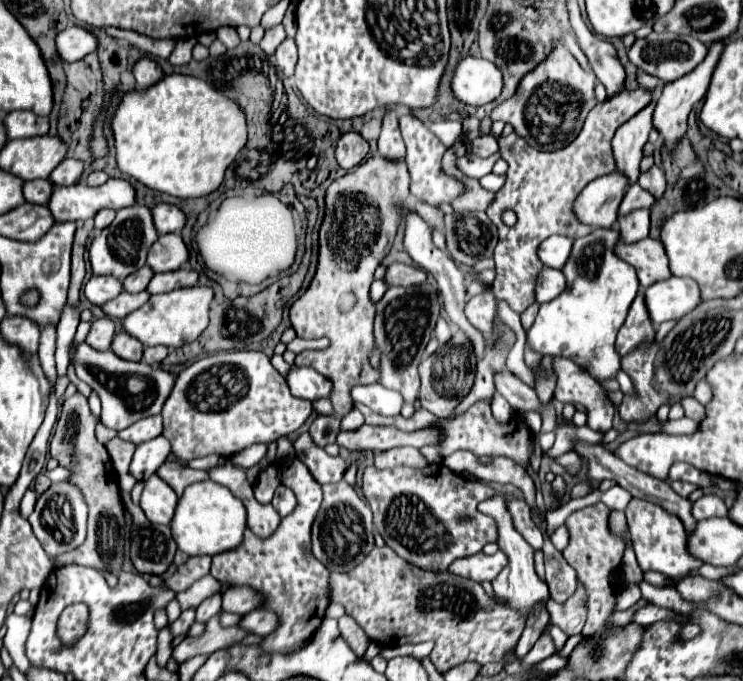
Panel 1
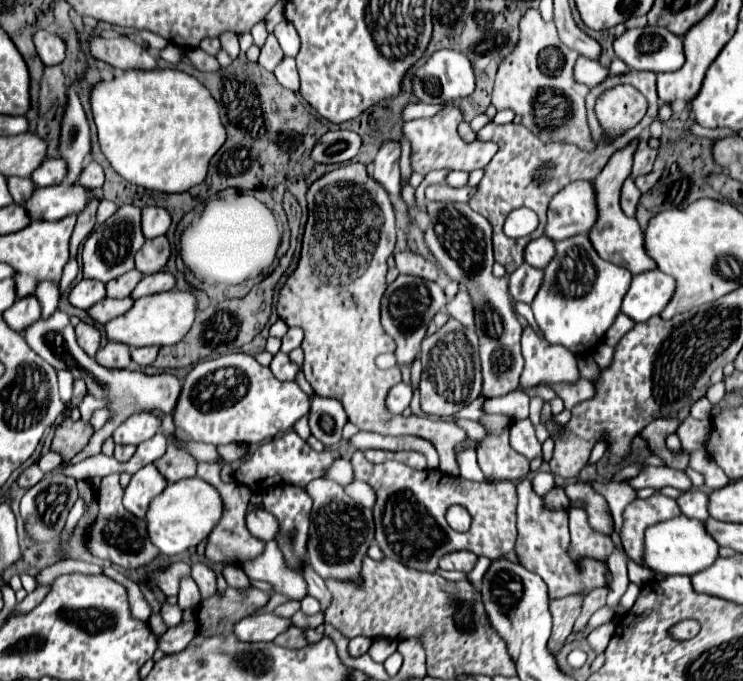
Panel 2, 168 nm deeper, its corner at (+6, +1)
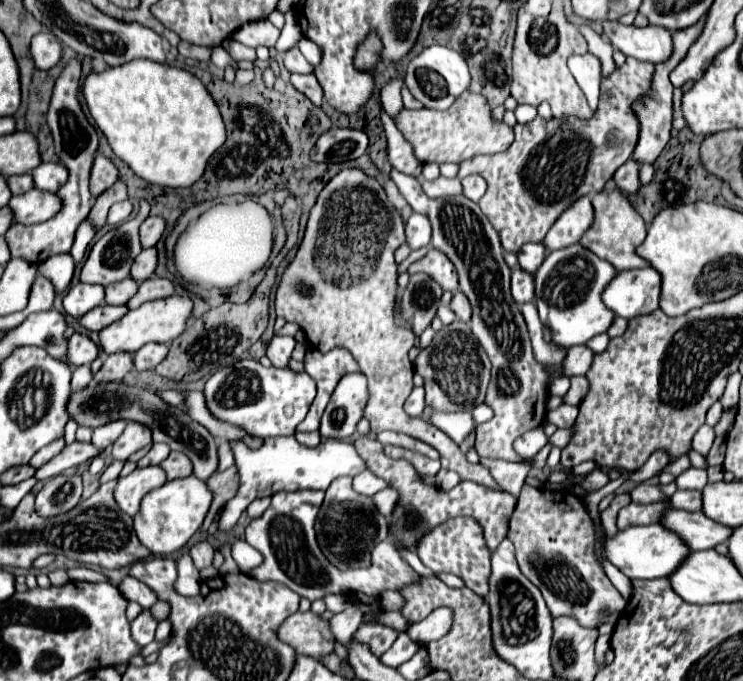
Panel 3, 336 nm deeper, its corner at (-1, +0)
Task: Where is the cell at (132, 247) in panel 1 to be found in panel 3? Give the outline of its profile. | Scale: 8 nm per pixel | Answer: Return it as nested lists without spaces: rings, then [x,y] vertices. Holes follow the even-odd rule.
[[[143,199],[141,201],[141,211],[135,219],[129,219],[127,223],[123,223],[117,229],[107,231],[89,251],[89,257],[81,269],[81,281],[83,283],[91,283],[91,285],[109,285],[109,283],[117,283],[123,281],[125,277],[129,277],[129,269],[133,259],[141,253],[141,243],[139,243],[139,225],[143,223],[143,219],[149,215],[149,203]]]

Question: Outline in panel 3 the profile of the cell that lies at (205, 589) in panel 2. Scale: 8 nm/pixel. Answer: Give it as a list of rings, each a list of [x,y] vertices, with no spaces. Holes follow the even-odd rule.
[[[199,541],[199,543],[195,543],[195,545],[189,549],[189,553],[191,553],[191,557],[193,557],[195,567],[197,567],[197,569],[203,569],[203,567],[209,567],[209,565],[211,565],[215,549],[213,549],[213,545],[211,545],[209,541]]]

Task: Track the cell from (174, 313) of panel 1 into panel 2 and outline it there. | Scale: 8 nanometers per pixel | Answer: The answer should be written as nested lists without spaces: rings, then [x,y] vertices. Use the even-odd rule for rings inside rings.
[[[182,290],[160,292],[154,296],[138,298],[126,314],[110,320],[106,324],[106,336],[108,340],[124,342],[134,348],[168,346],[168,344],[180,342],[180,338],[188,334],[188,328],[192,328],[194,318],[196,318],[196,296],[192,292],[182,292]]]

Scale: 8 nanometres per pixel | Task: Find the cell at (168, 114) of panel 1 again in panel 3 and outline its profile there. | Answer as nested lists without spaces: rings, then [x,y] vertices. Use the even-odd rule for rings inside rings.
[[[131,61],[131,63],[125,63],[121,67],[107,67],[105,71],[101,73],[89,73],[83,81],[83,97],[85,97],[85,103],[87,103],[87,109],[91,113],[91,117],[95,119],[97,127],[103,131],[103,135],[107,137],[111,149],[115,151],[115,155],[119,159],[123,159],[141,179],[149,181],[149,183],[155,183],[155,185],[161,185],[161,187],[191,187],[199,175],[203,175],[205,171],[205,165],[209,161],[209,157],[225,143],[225,125],[223,125],[223,119],[221,119],[221,113],[213,101],[213,97],[209,95],[209,91],[205,89],[205,85],[195,77],[191,75],[189,71],[185,69],[177,69],[177,67],[165,67],[165,65],[159,65],[155,61]]]

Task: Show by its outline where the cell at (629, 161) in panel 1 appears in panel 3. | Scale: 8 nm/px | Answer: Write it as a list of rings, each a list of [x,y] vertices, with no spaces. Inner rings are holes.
[[[601,191],[599,195],[593,197],[593,209],[595,209],[595,221],[593,225],[583,233],[581,237],[581,245],[587,247],[589,251],[593,251],[599,259],[609,261],[615,269],[639,269],[639,267],[647,267],[649,263],[645,259],[641,259],[639,255],[635,255],[635,249],[643,243],[647,227],[645,221],[639,217],[639,213],[631,207],[629,199],[621,193],[621,191],[613,191],[613,193],[605,193]]]

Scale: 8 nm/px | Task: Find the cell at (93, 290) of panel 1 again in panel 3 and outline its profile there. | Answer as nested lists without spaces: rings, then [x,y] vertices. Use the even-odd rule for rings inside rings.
[[[77,283],[73,285],[67,295],[63,297],[63,309],[67,315],[79,319],[99,303],[103,303],[103,287],[101,285],[87,285],[87,283]]]

